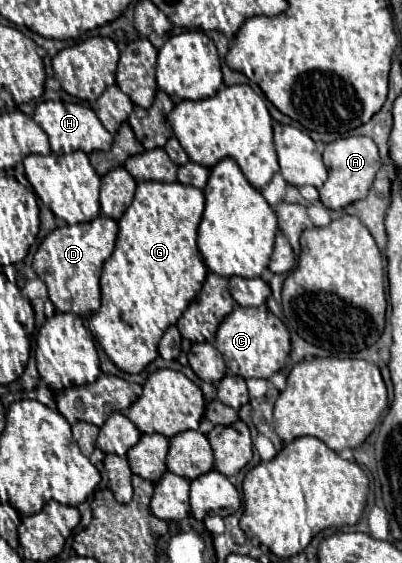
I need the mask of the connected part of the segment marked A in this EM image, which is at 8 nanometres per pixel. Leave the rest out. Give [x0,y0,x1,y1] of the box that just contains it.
[319,137,381,211]

